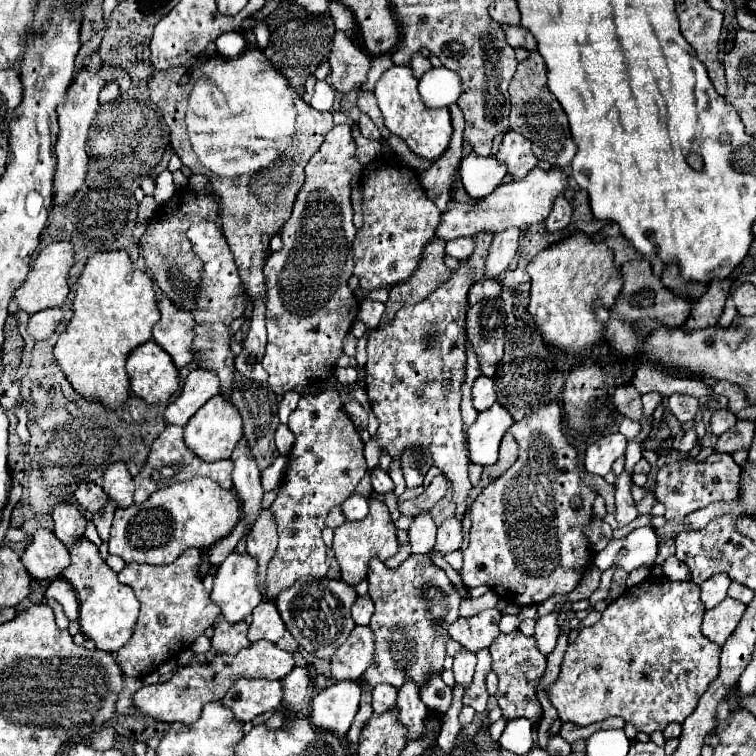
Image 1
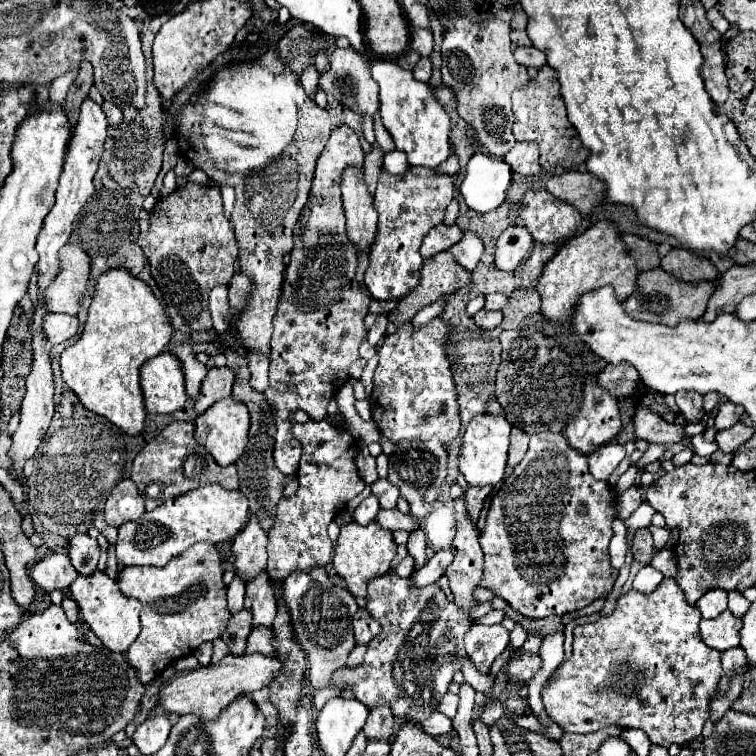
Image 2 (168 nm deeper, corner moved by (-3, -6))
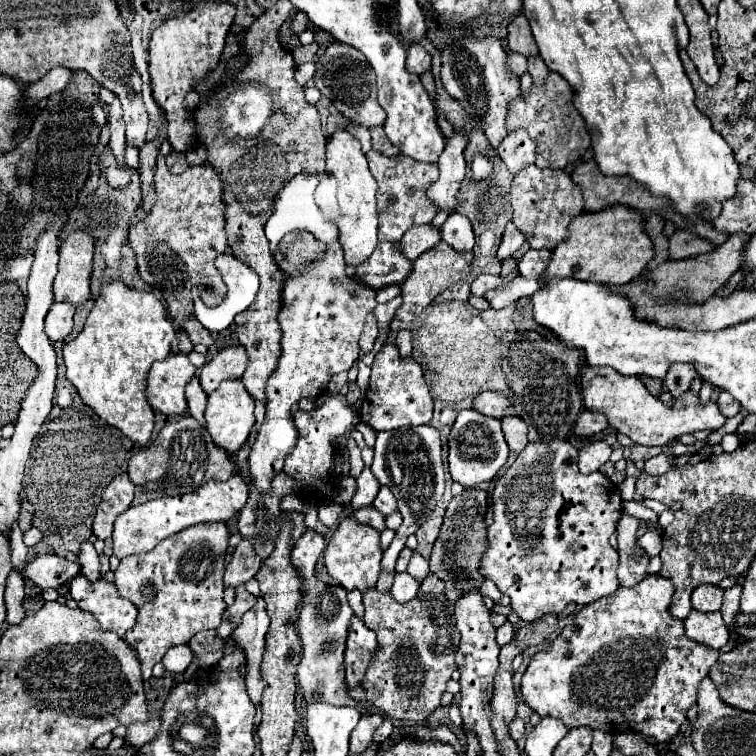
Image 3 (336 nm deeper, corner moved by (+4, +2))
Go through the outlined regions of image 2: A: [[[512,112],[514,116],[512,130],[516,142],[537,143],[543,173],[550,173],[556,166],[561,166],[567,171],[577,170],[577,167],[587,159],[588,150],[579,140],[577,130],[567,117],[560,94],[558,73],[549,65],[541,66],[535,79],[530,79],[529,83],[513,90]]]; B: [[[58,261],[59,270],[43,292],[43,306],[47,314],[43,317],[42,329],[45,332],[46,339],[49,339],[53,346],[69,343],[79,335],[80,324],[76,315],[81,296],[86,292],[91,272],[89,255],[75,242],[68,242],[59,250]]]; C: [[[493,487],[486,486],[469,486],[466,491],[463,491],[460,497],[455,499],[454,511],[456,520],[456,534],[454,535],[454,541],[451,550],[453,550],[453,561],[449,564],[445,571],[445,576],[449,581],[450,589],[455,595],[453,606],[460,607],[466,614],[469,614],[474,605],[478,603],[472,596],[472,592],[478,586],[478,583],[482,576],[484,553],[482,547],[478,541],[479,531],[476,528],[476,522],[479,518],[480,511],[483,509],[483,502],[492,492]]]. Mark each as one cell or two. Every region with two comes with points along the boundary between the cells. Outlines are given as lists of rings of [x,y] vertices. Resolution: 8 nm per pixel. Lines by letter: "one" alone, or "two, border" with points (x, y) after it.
A: one
B: two, border (47, 313), (63, 312), (75, 316)
C: two, border (466, 491), (465, 499), (468, 514), (475, 522)

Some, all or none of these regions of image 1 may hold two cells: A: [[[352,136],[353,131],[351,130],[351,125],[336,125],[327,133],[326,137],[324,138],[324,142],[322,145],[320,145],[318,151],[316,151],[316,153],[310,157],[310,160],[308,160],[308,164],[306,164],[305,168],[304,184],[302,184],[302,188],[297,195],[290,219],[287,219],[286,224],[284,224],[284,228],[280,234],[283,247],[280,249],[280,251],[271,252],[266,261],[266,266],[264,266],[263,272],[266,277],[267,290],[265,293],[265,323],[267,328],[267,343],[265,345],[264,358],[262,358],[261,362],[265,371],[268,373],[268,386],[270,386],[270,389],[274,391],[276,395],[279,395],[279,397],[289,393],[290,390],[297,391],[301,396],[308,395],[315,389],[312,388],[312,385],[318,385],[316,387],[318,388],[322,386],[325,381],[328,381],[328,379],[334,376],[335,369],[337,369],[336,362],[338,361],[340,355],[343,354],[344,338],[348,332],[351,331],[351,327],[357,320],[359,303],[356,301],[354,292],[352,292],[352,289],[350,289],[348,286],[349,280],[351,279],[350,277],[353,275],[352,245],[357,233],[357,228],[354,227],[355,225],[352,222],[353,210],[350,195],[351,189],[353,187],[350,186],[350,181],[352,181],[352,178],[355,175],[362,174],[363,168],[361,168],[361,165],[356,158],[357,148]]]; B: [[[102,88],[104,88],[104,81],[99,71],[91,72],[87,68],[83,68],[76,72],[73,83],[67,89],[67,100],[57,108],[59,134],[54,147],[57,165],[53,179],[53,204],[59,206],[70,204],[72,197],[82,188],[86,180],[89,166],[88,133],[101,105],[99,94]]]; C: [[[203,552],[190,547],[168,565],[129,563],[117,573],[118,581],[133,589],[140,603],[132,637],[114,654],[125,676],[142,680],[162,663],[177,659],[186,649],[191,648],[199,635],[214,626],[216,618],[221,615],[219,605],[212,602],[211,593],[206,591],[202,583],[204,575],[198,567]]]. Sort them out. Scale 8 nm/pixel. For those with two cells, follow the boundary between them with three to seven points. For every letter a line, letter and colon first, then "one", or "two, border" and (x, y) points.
A: one
B: one
C: one

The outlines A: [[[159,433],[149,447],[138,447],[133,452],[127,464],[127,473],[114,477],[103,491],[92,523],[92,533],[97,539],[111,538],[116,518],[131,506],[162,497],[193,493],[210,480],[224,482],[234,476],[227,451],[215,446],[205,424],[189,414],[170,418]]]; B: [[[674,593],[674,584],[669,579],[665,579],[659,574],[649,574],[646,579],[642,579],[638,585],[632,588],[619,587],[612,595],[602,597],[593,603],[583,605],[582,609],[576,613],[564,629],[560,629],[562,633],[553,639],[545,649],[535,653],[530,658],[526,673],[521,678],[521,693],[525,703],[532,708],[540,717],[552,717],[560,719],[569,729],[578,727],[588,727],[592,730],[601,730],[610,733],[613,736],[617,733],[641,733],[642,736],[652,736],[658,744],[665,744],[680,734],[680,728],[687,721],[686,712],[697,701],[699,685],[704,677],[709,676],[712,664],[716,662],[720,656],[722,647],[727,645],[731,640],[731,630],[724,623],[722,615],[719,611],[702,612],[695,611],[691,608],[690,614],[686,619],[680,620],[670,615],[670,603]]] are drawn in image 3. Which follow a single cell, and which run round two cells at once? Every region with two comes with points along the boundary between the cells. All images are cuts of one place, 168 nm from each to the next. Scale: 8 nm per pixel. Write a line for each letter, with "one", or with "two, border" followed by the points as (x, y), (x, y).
A: two, border (127, 473), (128, 478), (134, 485), (134, 496), (130, 503), (131, 505)
B: two, border (683, 620), (684, 633), (689, 638), (719, 651)

